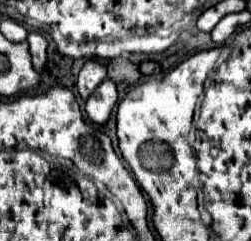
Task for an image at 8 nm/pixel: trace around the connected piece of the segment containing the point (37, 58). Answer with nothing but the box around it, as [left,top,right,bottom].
[28,32,46,72]

